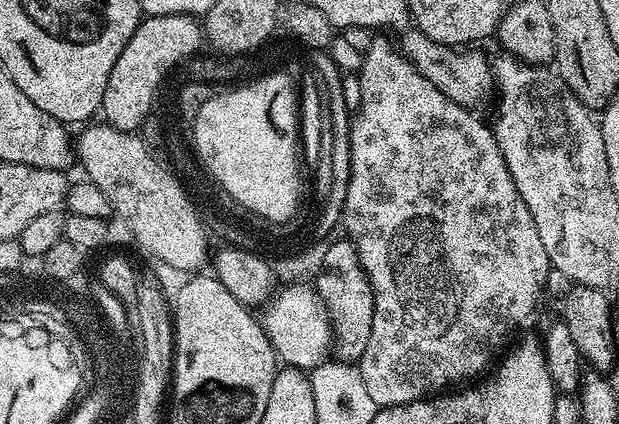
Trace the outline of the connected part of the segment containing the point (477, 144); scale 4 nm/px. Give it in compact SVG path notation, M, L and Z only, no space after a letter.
M388 36L374 37L377 38L370 43L369 49L367 45L364 50L365 58L359 74L361 108L357 116L361 117L354 116L351 121L351 179L347 183L347 199L343 206L343 229L349 232L346 233L348 240L359 251L361 266L375 295L375 323L371 323L371 339L367 339L367 351L363 351L359 368L368 394L377 406L384 407L406 405L480 378L510 344L509 336L532 315L533 308L545 289L545 280L551 274L551 266L547 250L539 239L539 231L535 231L535 219L531 219L531 211L527 211L527 203L523 203L523 195L519 195L515 181L507 171L503 151L499 151L499 143L492 128L486 122L484 125L473 114L476 112L472 108L455 103L443 95L443 91L439 91L431 79L423 79L423 75L419 75L419 71L406 59L400 48L385 38Z

